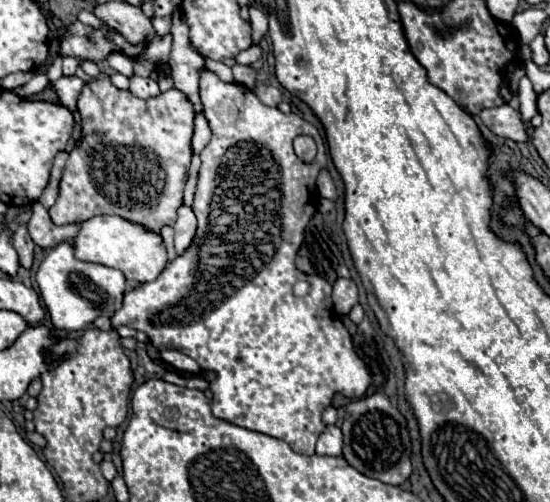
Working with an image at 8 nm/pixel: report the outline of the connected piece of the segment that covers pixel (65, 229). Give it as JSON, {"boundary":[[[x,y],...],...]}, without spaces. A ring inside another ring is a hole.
{"boundary":[[[33,203],[33,215],[31,215],[31,221],[27,223],[27,231],[29,231],[35,245],[39,245],[43,249],[49,249],[49,247],[59,245],[61,241],[73,239],[79,233],[79,225],[57,227],[57,225],[51,223],[47,209],[39,203]]]}

